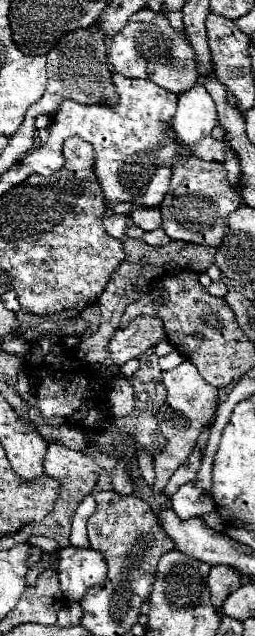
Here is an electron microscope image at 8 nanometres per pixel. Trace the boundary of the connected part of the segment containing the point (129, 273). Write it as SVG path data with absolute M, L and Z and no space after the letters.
M126 238L124 250L126 250L126 258L122 260L118 270L114 272L114 276L106 284L106 290L102 292L102 296L98 300L100 310L102 310L102 324L100 324L102 342L108 340L108 336L110 336L108 330L118 328L118 322L120 322L126 306L140 300L146 294L146 290L150 288L150 284L154 282L154 278L166 276L166 274L178 274L178 272L186 272L186 270L202 274L202 272L206 272L206 268L210 264L214 264L214 256L216 256L216 248L188 244L188 242L174 242L174 240L170 244L166 244L164 250L160 250L154 246L148 246L144 240Z

